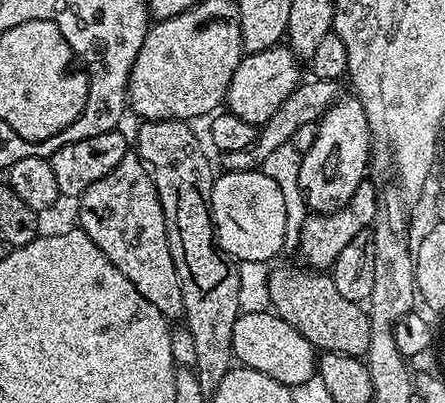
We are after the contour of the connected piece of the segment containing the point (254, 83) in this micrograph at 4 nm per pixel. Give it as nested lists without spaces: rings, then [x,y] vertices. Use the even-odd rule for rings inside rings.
[[[287,46],[247,53],[241,58],[238,70],[230,80],[227,111],[242,118],[242,122],[263,126],[278,110],[278,106],[282,106],[282,102],[286,102],[286,98],[290,98],[290,94],[302,83],[300,64],[301,61]]]

